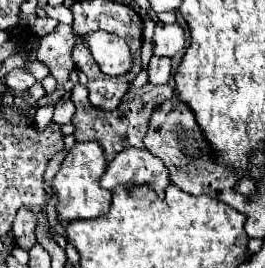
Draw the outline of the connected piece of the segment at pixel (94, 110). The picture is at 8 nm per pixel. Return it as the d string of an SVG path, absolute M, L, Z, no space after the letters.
M148 83L140 89L130 87L114 111L104 111L100 107L92 107L92 103L88 99L88 89L84 85L76 85L72 89L72 103L76 105L76 113L72 117L72 123L76 127L74 137L76 137L76 141L100 141L100 145L104 147L106 161L112 161L116 157L116 153L120 153L126 147L142 147L142 139L148 131L150 115L154 113L154 109L160 103L164 103L172 97L174 97L174 89L168 83L166 85Z

